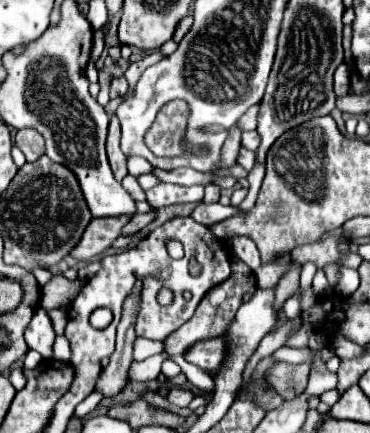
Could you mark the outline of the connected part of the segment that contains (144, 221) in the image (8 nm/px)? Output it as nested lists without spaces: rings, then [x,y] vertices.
[[[151,209],[149,213],[143,213],[143,215],[133,215],[133,219],[129,221],[129,225],[123,229],[123,235],[129,235],[129,233],[137,233],[137,231],[141,231],[141,229],[147,227],[155,217],[157,217],[157,211],[155,211],[155,209]]]

